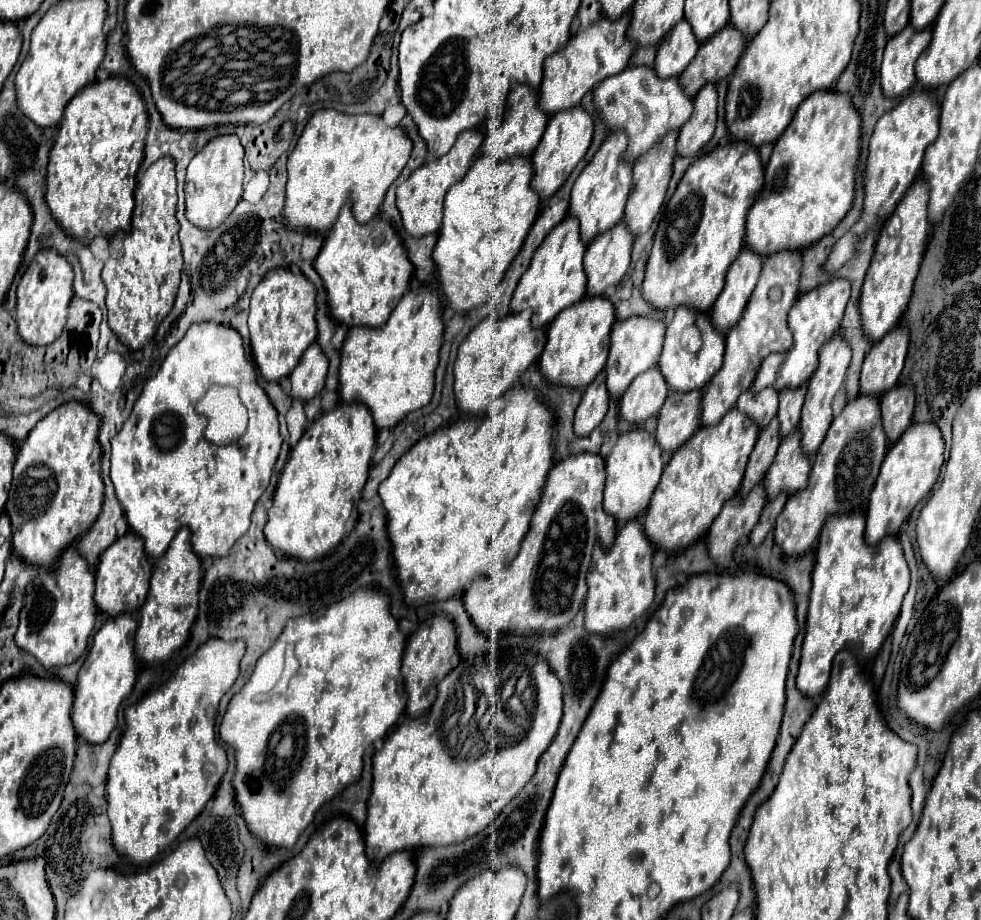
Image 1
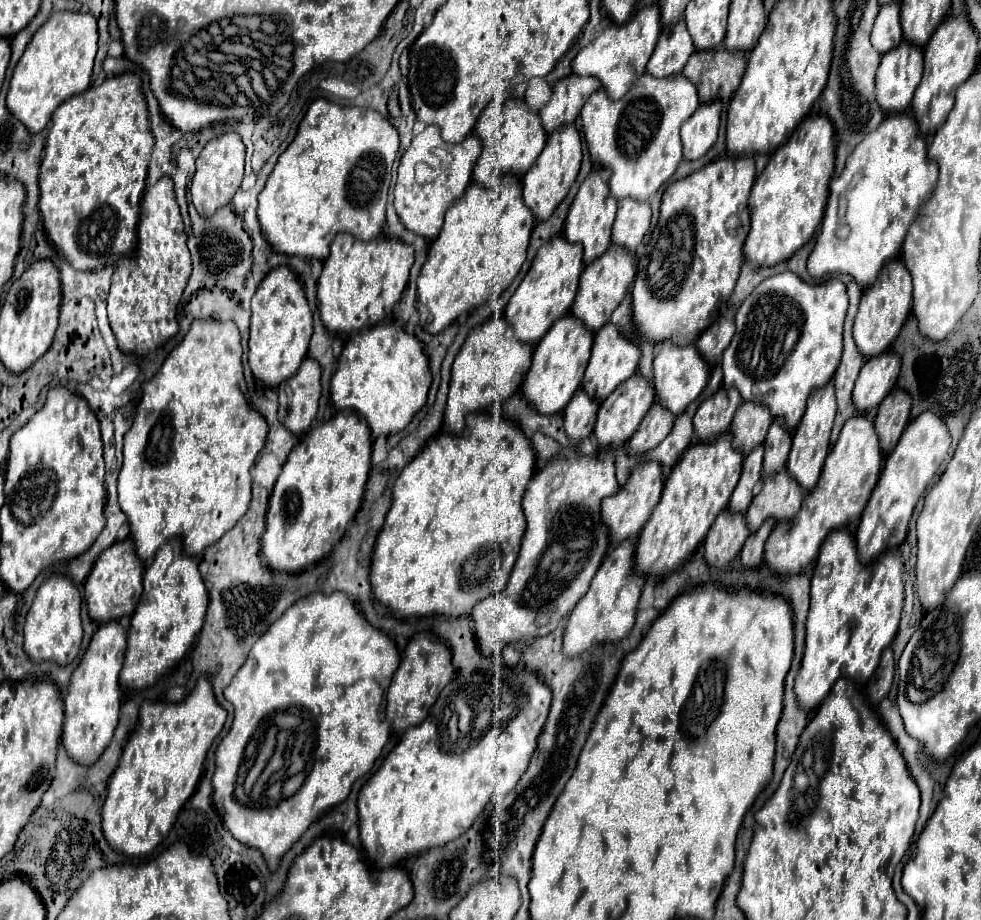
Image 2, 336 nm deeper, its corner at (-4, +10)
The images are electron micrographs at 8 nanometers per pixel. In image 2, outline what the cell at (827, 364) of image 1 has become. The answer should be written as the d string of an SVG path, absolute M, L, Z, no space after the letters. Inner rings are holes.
M829 382L827 386L811 392L811 396L807 400L807 410L801 418L801 424L797 426L797 430L793 434L793 448L789 452L786 464L789 476L793 476L797 480L797 484L801 484L805 494L809 494L811 488L819 480L823 462L829 452L829 434L833 428L833 418L835 418L835 396L833 396L833 382Z

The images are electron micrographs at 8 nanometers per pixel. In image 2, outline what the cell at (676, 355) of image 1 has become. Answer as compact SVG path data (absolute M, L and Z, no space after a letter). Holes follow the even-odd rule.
M665 342L659 346L653 360L653 388L657 402L663 404L669 412L673 412L675 416L683 414L685 408L701 394L707 380L709 380L709 366L697 352L695 344L675 346L671 342Z

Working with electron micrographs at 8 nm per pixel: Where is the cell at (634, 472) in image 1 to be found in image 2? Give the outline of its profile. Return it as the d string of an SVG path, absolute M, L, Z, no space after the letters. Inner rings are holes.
M645 462L639 464L627 484L611 498L605 498L601 502L601 518L605 520L605 526L609 528L611 542L623 542L623 540L635 540L641 534L641 528L649 520L651 512L659 504L663 490L663 478L661 478L661 466L657 462Z

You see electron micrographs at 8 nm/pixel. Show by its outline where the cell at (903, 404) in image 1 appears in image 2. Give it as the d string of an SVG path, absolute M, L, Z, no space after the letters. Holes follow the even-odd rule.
M893 390L881 402L879 412L875 416L875 430L883 454L889 454L897 446L899 436L909 422L909 410L911 410L911 396L903 390Z

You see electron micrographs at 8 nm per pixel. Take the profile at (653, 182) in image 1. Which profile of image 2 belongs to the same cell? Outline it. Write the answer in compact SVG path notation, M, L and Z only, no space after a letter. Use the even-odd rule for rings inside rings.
M619 202L617 204L617 218L613 224L611 242L633 252L637 252L637 246L643 242L645 232L651 222L651 208L649 202Z

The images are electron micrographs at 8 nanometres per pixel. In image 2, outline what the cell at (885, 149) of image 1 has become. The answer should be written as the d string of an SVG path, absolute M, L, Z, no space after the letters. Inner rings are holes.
M887 114L885 120L853 148L843 172L829 182L829 198L825 206L825 216L821 224L821 232L813 246L813 252L807 260L807 272L813 278L823 278L827 274L849 274L857 284L867 288L873 284L881 272L881 268L889 260L897 260L901 254L901 246L905 234L913 220L917 220L917 212L921 212L921 204L929 200L933 188L937 184L937 164L927 158L927 144L919 136L917 122L913 116Z

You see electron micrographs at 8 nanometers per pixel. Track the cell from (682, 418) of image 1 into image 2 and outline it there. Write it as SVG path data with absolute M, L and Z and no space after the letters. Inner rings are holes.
M655 402L651 406L651 410L647 412L647 416L643 418L643 422L639 424L637 432L627 442L627 452L635 456L635 454L655 448L671 432L673 420L675 420L675 416L671 412L667 412L659 402Z

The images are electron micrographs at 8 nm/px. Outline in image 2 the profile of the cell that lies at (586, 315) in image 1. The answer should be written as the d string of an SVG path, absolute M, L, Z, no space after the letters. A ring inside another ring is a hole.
M573 316L559 318L551 326L551 330L543 336L543 340L535 346L533 364L521 384L523 398L543 416L563 412L581 386L583 372L591 356L591 346L593 346L593 332L589 332L581 324L581 320L575 320Z

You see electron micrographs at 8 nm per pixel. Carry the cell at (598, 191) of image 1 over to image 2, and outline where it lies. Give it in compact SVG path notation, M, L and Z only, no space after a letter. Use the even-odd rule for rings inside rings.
M593 170L587 176L587 180L581 184L581 188L569 208L565 228L563 228L563 234L569 242L583 244L583 260L587 264L593 262L597 256L601 256L601 252L605 252L605 248L609 248L615 210L617 210L617 200L611 198L611 194L609 194L609 172Z

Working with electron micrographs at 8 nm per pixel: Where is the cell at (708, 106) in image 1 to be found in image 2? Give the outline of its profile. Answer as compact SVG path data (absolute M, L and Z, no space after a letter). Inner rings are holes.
M719 102L701 104L695 114L681 126L683 160L697 160L715 144L719 130L719 114Z

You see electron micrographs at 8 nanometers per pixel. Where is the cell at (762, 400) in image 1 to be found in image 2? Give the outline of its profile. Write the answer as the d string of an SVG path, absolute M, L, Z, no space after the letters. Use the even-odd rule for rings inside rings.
M741 404L737 416L731 424L731 434L737 446L741 446L743 454L749 454L753 448L761 446L765 434L773 422L773 416L763 404Z

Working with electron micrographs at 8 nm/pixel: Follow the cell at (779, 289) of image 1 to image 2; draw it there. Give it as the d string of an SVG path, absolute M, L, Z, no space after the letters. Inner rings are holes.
M719 388L711 398L707 398L693 418L699 442L713 442L717 440L717 436L725 434L739 406L741 406L741 394L737 390Z

